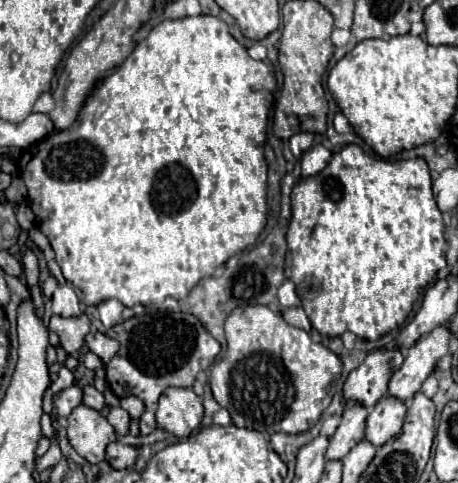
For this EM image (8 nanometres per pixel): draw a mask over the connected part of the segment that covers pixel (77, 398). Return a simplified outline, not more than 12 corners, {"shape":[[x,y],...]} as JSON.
{"shape":[[77,384],[55,394],[61,404],[59,416],[67,416],[82,403],[83,390]]}

